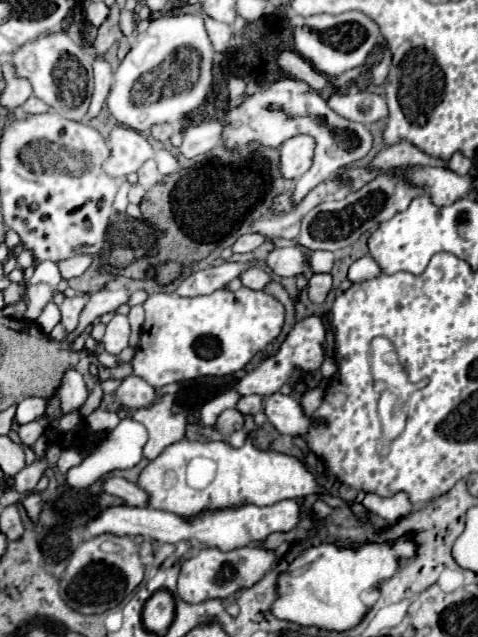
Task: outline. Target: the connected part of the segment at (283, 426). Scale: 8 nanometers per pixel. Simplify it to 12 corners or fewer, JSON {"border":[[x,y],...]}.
{"border":[[295,396],[265,398],[267,420],[281,434],[305,436],[321,418]]}

